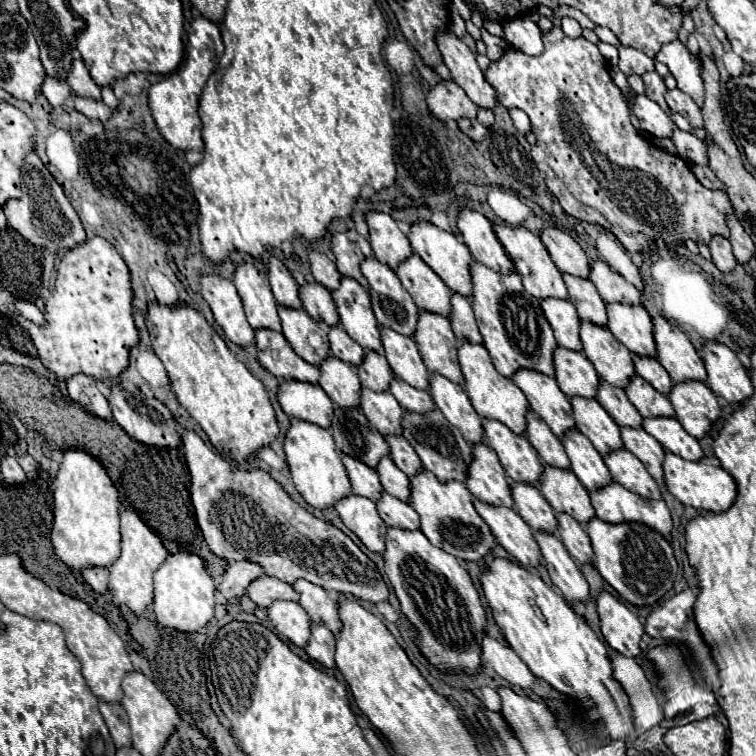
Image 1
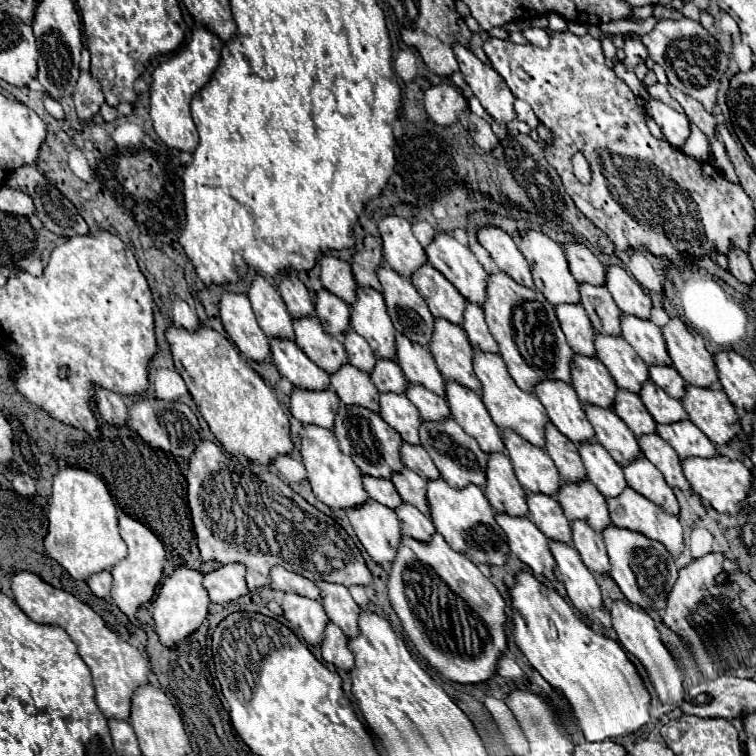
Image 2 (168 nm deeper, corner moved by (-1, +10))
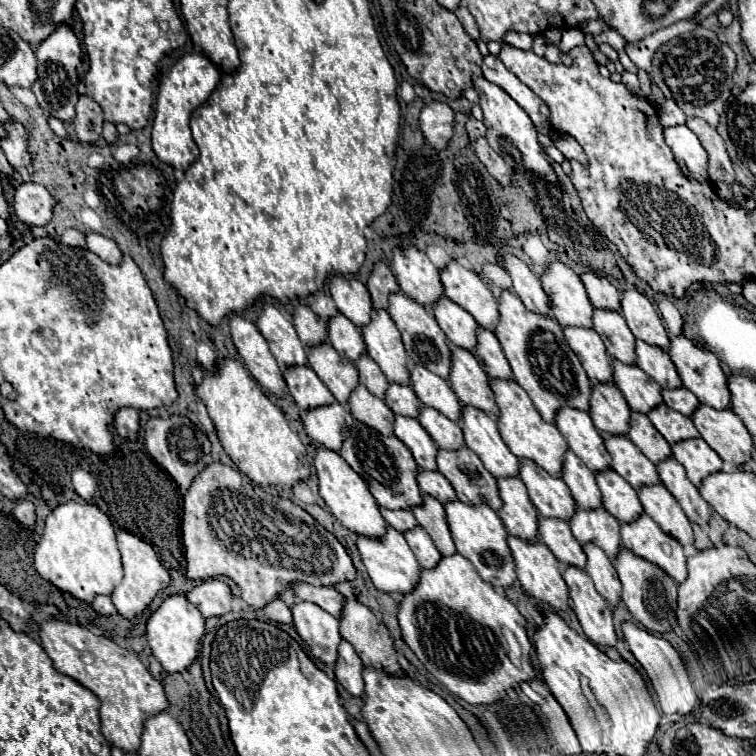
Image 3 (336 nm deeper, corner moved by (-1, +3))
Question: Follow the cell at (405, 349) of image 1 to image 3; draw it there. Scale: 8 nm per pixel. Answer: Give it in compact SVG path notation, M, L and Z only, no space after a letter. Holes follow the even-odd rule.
M415 364L411 368L411 388L415 390L415 394L423 406L435 408L437 412L441 412L443 416L447 416L453 422L461 420L463 404L459 402L457 394L449 388L449 384L443 378L439 378L437 374Z

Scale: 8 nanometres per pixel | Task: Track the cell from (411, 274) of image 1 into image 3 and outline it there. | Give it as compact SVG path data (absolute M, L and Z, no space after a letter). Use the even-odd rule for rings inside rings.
M439 298L439 302L433 304L433 312L437 318L437 324L447 334L447 338L469 352L477 346L477 328L479 324L473 320L469 312L465 312L461 306L451 302L449 298Z

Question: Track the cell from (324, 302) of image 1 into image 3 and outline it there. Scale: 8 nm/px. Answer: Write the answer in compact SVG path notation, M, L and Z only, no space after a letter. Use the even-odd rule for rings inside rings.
M343 314L331 318L327 330L329 330L329 342L341 356L345 356L345 360L357 362L357 358L367 352L361 330Z

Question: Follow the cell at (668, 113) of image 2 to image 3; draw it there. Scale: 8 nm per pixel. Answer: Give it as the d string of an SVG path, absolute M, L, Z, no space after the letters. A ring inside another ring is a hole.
M687 126L665 128L665 140L687 178L697 182L711 182L707 172L707 152Z

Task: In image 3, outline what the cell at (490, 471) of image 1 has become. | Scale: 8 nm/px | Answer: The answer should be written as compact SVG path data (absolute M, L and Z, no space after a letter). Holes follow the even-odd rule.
M501 478L497 480L497 486L503 500L503 508L497 514L503 520L507 532L525 542L537 542L539 516L525 484L519 478Z

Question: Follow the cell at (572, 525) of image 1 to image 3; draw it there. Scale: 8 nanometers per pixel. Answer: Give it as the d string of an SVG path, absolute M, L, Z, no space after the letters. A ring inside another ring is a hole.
M585 544L583 552L587 554L585 572L595 582L597 592L609 602L609 606L619 606L621 602L621 582L617 580L617 572L605 552L595 544Z

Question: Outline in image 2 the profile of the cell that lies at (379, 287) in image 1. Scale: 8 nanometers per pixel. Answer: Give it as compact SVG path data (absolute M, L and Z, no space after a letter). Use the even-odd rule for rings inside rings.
M387 263L377 267L377 277L383 285L383 299L395 329L411 341L427 345L433 333L433 315L411 285L411 279L395 273Z

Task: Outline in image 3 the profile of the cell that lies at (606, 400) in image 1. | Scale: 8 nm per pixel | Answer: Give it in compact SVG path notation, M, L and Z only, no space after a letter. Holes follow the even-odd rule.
M633 412L631 414L631 430L629 440L653 462L659 464L667 458L671 458L671 446L669 442L649 424L649 418L645 414Z

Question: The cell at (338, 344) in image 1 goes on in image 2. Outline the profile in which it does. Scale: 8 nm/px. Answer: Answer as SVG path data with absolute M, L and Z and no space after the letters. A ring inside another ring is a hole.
M347 329L343 335L343 345L345 345L345 351L347 351L351 365L355 365L357 369L367 371L367 373L369 373L369 369L373 369L373 361L377 357L371 351L369 343L361 335L357 335L353 329Z

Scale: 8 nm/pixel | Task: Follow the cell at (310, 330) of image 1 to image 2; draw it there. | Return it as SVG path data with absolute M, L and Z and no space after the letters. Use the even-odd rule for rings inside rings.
M317 317L293 319L293 329L299 349L327 373L335 373L347 361L341 341L327 333Z

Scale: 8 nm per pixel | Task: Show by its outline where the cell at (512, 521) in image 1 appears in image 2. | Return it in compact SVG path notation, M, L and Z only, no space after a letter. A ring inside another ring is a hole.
M495 513L495 521L507 533L507 543L513 555L517 555L535 575L553 579L555 559L549 551L547 537L529 521L529 517L511 517L507 513Z

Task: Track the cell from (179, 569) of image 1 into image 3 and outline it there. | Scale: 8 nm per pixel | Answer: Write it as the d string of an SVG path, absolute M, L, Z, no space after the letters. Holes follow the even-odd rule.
M183 594L169 596L167 600L163 600L163 604L147 620L147 630L145 630L151 654L171 674L189 668L189 664L197 658L197 650L203 634L205 634L205 618L201 616L201 612L197 612L197 608L193 608L193 604L185 600Z

